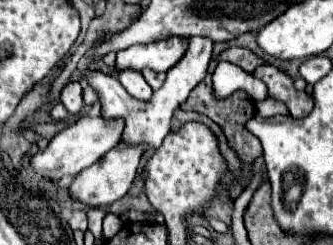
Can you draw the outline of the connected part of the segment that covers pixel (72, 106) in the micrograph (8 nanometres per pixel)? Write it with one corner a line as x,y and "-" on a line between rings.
67,83
65,89
61,91
61,103
67,107
67,111
71,115
79,113
83,109
83,91
81,91
81,85
79,83

